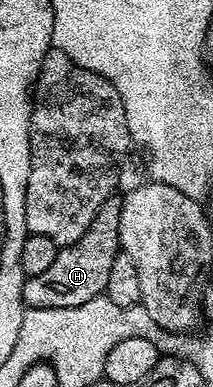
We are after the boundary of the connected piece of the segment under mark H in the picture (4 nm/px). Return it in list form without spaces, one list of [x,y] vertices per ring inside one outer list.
[[[113,195],[101,203],[94,223],[77,239],[77,243],[60,248],[57,259],[41,275],[29,277],[23,283],[23,304],[33,309],[56,309],[57,307],[81,307],[89,299],[102,297],[107,292],[109,270],[113,259],[121,252],[119,227],[122,196]]]

